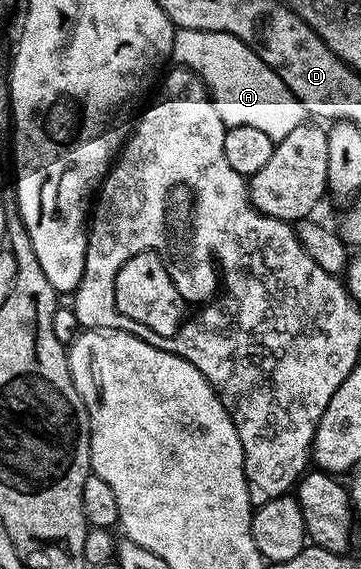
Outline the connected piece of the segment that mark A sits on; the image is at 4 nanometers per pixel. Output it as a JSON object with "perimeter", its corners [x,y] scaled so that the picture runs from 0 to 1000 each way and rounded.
{"perimeter":[[[490,51],[476,102],[499,107],[490,111],[507,121],[537,125],[576,153],[576,163],[607,190],[623,223],[715,225],[770,251],[803,239],[814,225],[845,220],[848,195],[837,181],[690,81],[670,77],[670,70],[626,56]]]}

